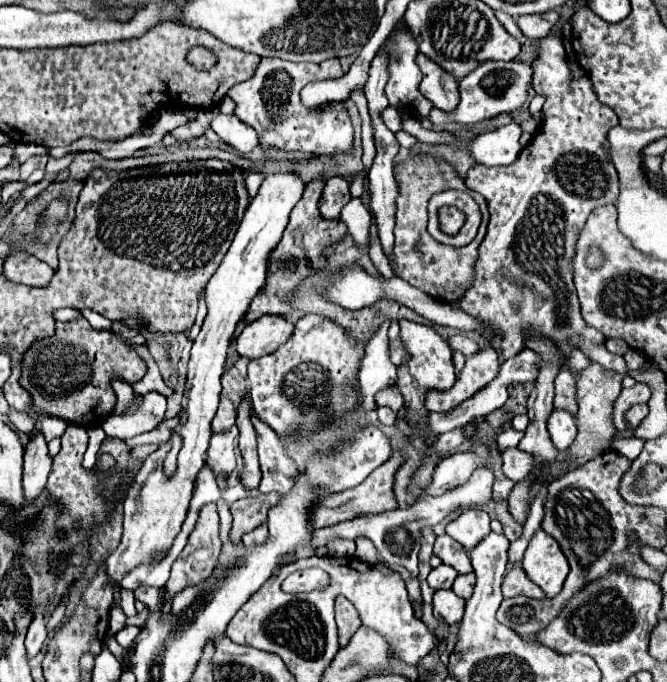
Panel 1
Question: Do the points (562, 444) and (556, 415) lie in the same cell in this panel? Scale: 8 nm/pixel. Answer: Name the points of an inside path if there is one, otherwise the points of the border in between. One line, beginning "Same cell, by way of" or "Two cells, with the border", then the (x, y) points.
Same cell, by way of (556, 428)

